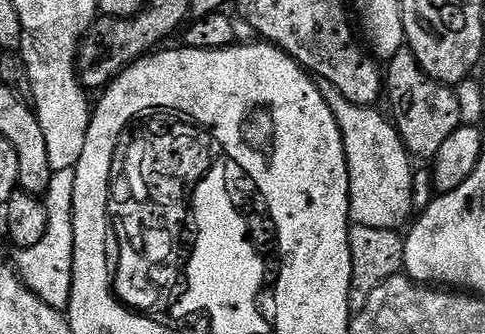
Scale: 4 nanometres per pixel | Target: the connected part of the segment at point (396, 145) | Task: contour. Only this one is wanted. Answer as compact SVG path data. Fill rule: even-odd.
M318 80L319 91L333 111L345 145L350 181L350 215L353 225L396 230L412 214L413 166L393 123L375 107L351 103L329 81ZM411 162L411 163L410 163Z

